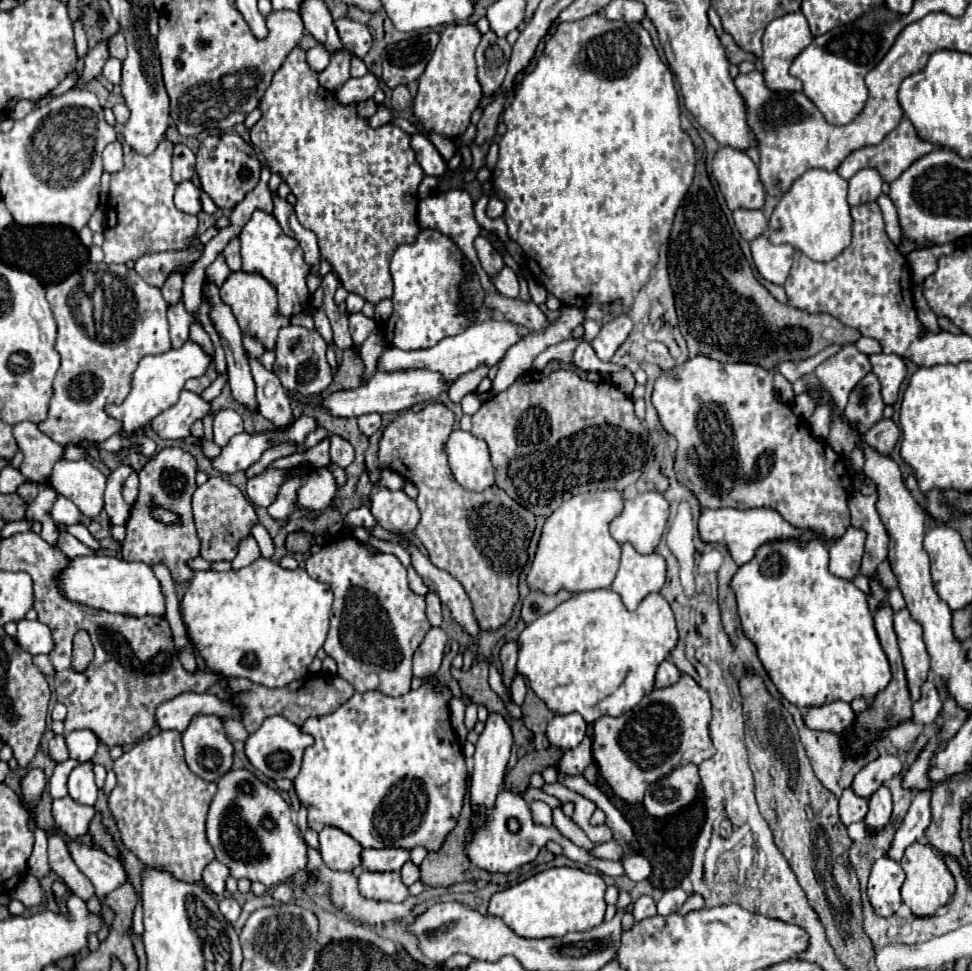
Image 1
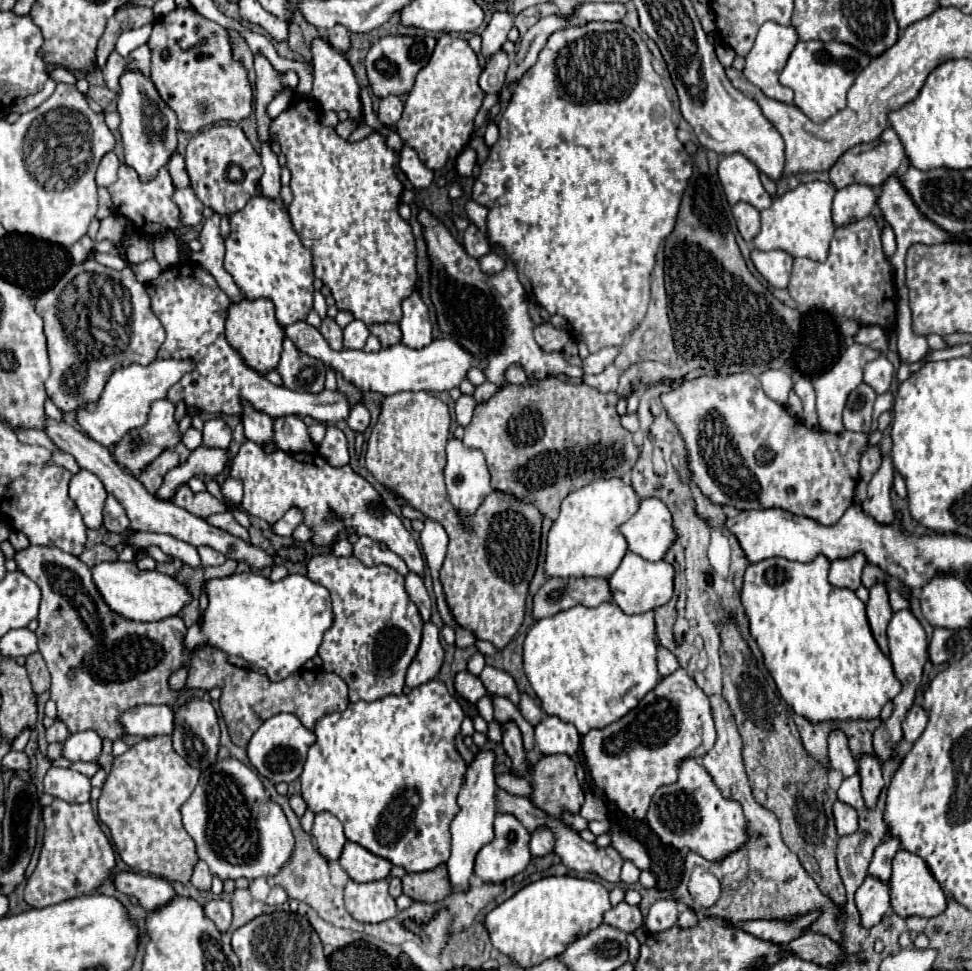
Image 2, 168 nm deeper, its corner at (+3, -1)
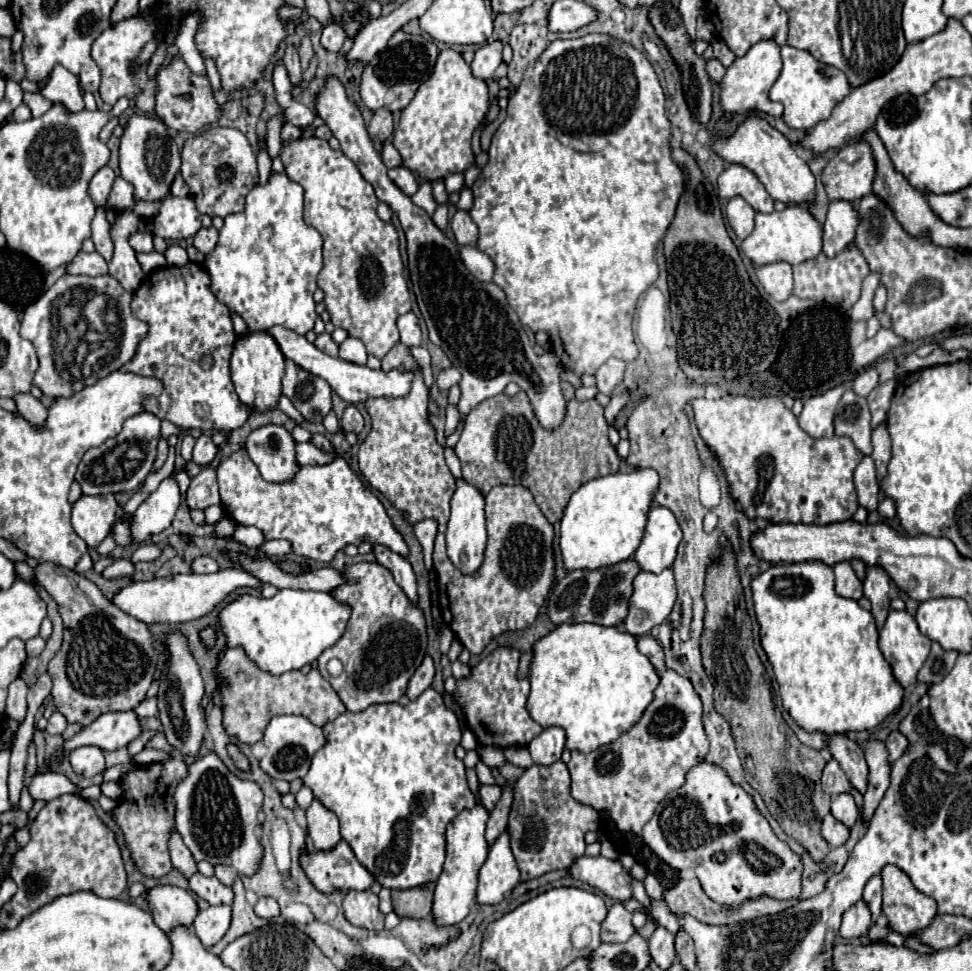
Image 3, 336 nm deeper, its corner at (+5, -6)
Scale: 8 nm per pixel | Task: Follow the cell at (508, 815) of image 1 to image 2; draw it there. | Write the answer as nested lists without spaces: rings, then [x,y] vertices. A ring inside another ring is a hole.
[[[498,814],[494,820],[494,840],[490,844],[486,844],[478,856],[476,856],[476,866],[474,866],[474,874],[486,882],[486,884],[500,884],[512,876],[516,876],[518,872],[522,872],[530,858],[530,850],[528,850],[528,842],[530,842],[530,832],[510,814]]]

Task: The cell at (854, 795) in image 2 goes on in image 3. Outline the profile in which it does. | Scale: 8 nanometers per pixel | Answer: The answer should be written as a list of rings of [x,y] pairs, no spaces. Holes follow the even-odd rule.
[[[840,793],[832,797],[832,815],[842,821],[844,825],[852,827],[858,817],[858,807],[854,803],[854,797],[850,793]]]

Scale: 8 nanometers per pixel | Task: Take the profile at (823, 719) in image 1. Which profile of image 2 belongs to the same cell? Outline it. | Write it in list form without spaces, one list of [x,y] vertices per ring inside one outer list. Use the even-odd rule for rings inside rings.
[[[834,730],[830,734],[830,740],[828,740],[828,760],[830,760],[830,768],[842,772],[844,776],[854,776],[858,772],[856,758],[852,756],[852,752],[848,748],[848,738],[840,730]]]

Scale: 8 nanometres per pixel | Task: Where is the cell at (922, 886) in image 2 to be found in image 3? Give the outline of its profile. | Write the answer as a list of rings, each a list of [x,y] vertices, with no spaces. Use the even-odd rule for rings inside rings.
[[[896,865],[882,869],[884,903],[882,911],[890,919],[890,927],[904,935],[926,929],[938,915],[938,905],[932,897],[914,887],[910,877]]]

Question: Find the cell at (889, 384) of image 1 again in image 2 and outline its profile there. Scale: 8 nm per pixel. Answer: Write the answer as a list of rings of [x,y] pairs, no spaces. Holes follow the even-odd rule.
[[[880,356],[872,362],[868,362],[864,368],[864,382],[870,384],[870,388],[874,388],[876,394],[888,392],[892,376],[894,376],[894,368],[886,356]]]

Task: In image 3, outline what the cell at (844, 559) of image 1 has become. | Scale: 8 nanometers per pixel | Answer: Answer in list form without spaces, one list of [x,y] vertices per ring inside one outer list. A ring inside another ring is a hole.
[[[848,561],[838,563],[834,567],[834,575],[836,575],[836,593],[840,597],[848,597],[848,599],[862,597],[862,583],[858,581],[858,577]]]

